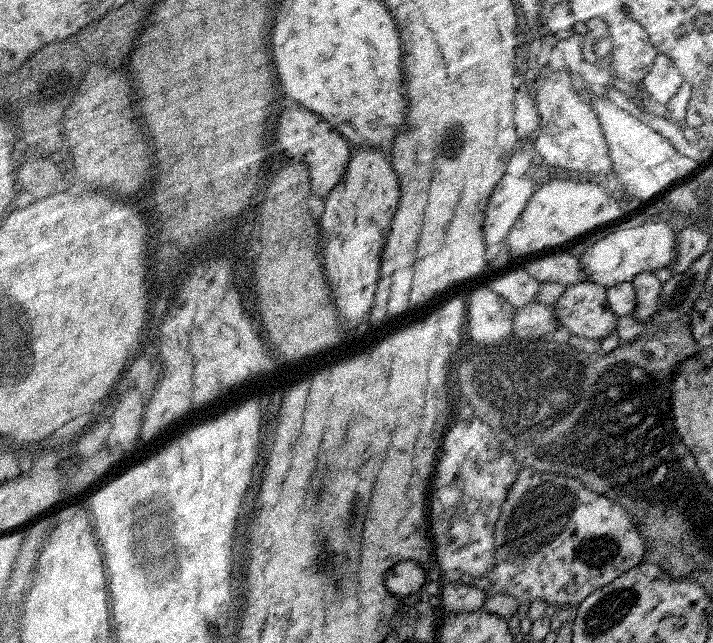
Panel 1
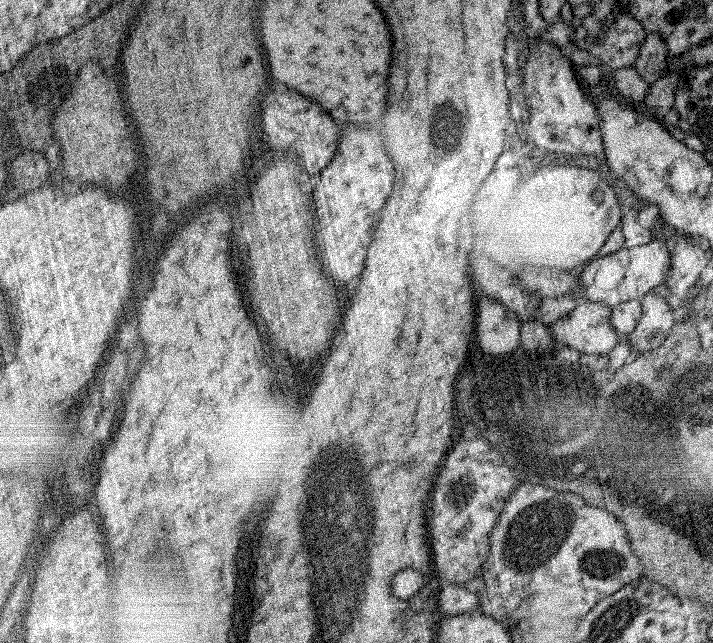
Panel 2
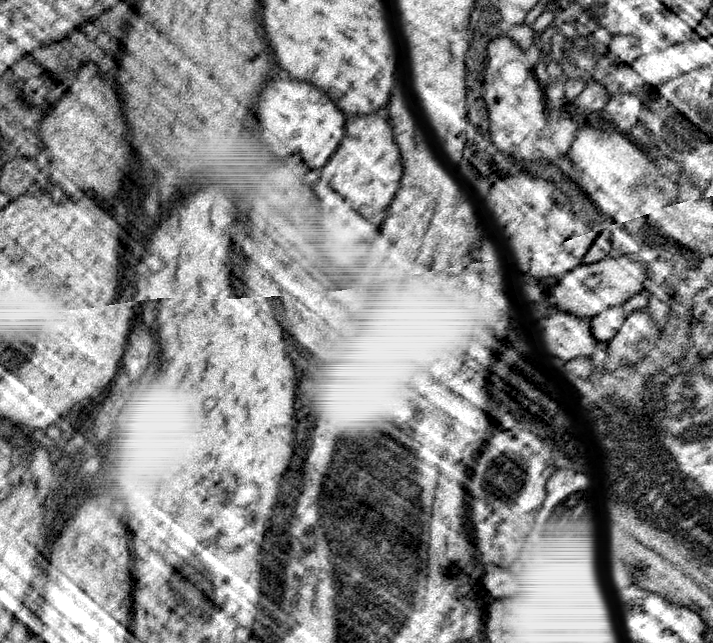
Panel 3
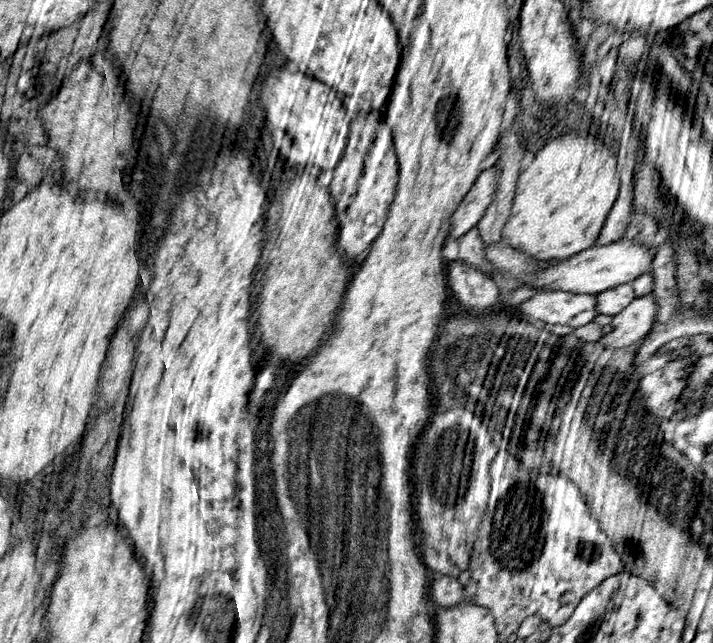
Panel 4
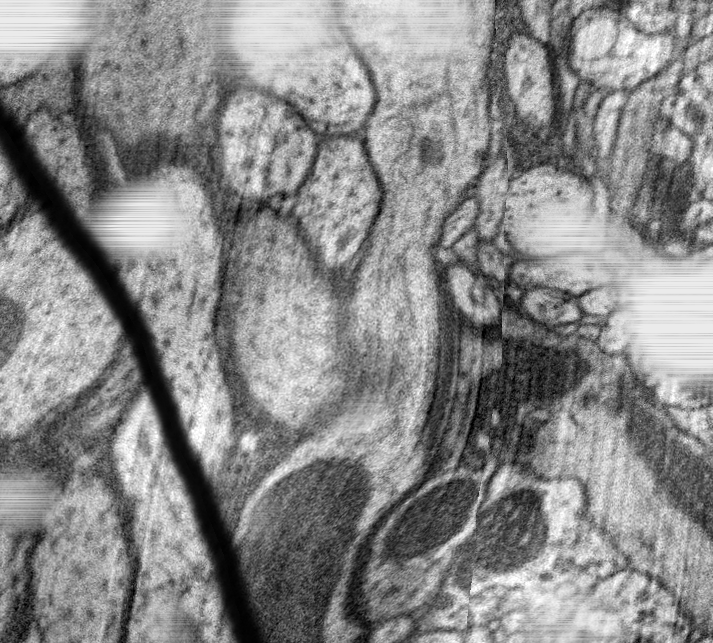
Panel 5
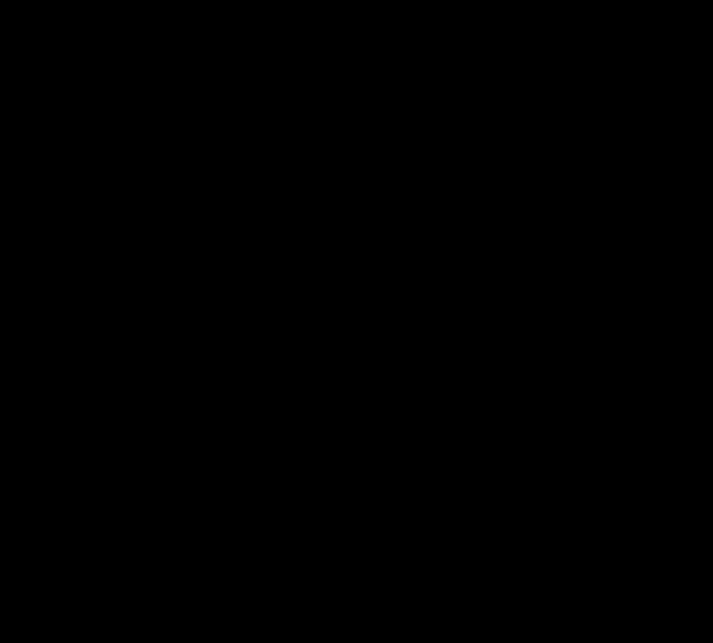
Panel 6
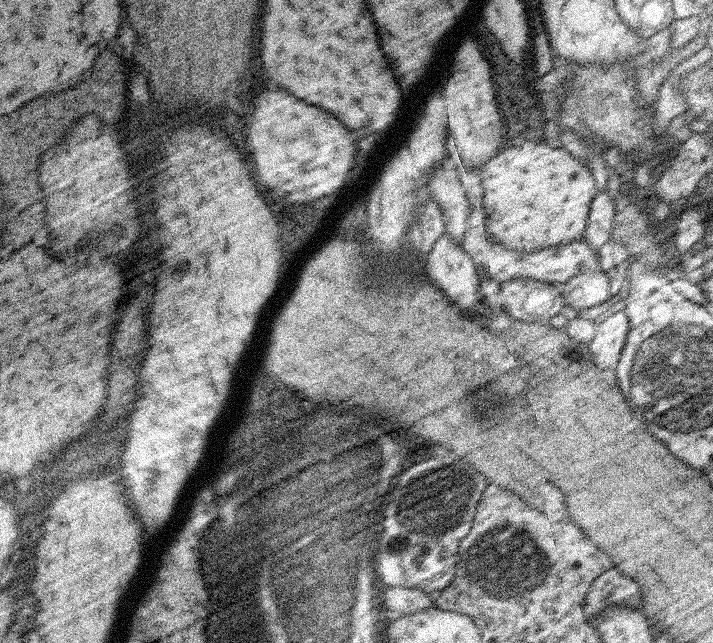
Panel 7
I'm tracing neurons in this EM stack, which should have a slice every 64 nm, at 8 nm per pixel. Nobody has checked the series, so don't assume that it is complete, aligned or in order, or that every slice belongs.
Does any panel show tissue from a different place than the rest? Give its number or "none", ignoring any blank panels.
none

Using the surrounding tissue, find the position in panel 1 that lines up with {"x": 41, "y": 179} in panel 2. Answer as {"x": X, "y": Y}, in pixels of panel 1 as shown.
{"x": 47, "y": 191}

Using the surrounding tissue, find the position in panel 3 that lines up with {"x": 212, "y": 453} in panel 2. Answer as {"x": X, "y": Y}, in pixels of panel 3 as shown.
{"x": 234, "y": 448}

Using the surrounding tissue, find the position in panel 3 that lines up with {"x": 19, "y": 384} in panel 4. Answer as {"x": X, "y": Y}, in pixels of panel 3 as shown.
{"x": 41, "y": 347}

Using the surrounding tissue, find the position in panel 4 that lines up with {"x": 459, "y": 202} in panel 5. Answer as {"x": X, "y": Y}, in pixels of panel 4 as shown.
{"x": 467, "y": 186}

